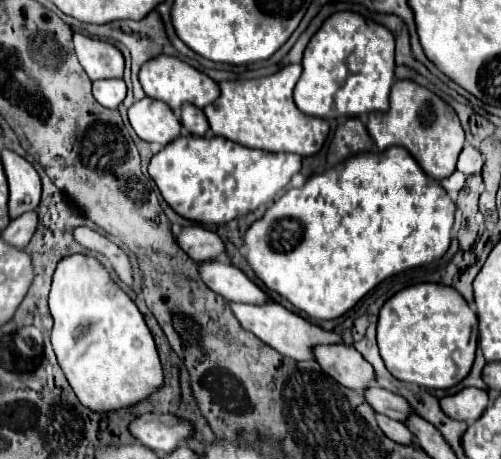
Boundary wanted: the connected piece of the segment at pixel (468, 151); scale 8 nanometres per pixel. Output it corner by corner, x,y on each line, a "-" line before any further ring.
465,145
457,161
457,171
465,175
475,175
481,173
481,167
483,167
483,155
473,145

